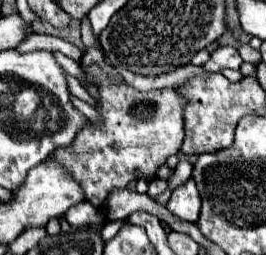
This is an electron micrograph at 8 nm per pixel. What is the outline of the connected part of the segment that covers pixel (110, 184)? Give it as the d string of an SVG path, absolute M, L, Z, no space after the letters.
M90 65L84 77L88 83L92 83L98 89L96 105L98 105L102 123L94 125L92 121L86 121L84 127L76 133L74 141L68 147L56 149L52 157L74 177L76 183L80 183L84 191L84 199L94 207L104 209L104 203L114 189L124 189L134 179L154 179L156 171L166 163L166 159L170 155L180 153L182 139L184 139L184 117L182 117L184 99L176 89L158 89L158 91L140 93L128 83L120 85L120 81L104 73L98 65Z

